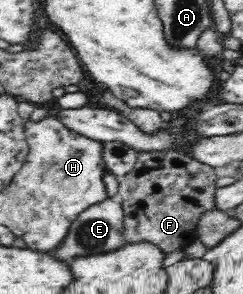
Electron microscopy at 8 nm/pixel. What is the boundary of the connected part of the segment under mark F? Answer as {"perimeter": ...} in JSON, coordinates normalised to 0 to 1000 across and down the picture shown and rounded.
{"perimeter":[[[597,514],[564,517],[547,575],[490,602],[494,629],[477,677],[506,707],[506,820],[498,840],[527,827],[630,823],[687,864],[728,847],[761,847],[807,816],[798,789],[819,738],[877,711],[877,663],[893,650],[885,571],[737,514]]]}

